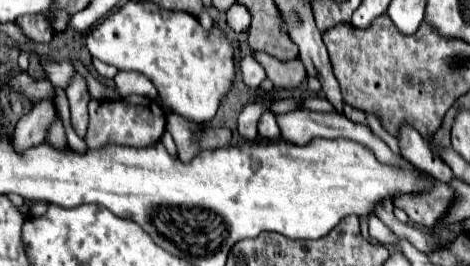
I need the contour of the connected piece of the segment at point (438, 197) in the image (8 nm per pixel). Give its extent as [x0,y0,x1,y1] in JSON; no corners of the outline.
[393,175,453,229]

